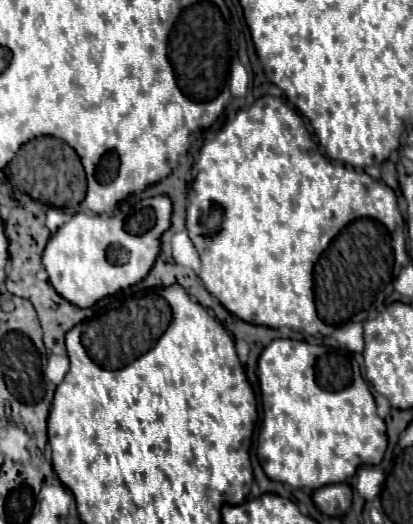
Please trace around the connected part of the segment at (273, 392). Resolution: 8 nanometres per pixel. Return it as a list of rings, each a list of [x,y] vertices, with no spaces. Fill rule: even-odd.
[[[273,340],[269,346],[263,348],[259,360],[259,388],[261,388],[261,402],[263,402],[263,426],[259,432],[259,446],[257,446],[257,458],[265,470],[265,474],[271,480],[277,482],[285,482],[293,488],[321,488],[325,484],[337,484],[337,482],[345,482],[347,478],[351,478],[355,474],[355,470],[359,466],[375,466],[381,462],[385,448],[387,448],[387,434],[385,434],[385,422],[377,416],[377,408],[375,408],[375,400],[367,388],[367,382],[361,376],[361,368],[359,364],[353,360],[353,356],[347,350],[341,348],[327,348],[327,346],[319,346],[319,344],[307,344],[307,342],[299,342],[299,340]]]

